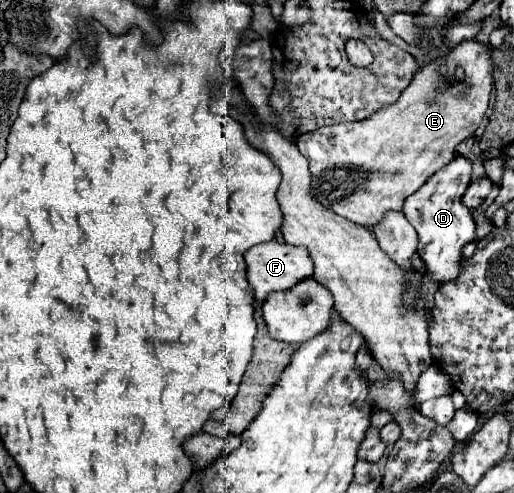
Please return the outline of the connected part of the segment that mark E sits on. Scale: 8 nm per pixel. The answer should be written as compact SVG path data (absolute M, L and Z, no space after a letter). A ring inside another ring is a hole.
M463 40L451 48L445 58L427 62L423 68L419 68L395 104L381 108L367 120L323 126L303 134L297 140L297 146L311 166L311 194L325 208L365 228L373 228L385 212L401 210L403 200L421 188L427 176L445 166L455 156L457 144L477 130L489 106L491 90L495 84L493 72L493 46L481 44L477 40ZM441 66L445 66L449 74L441 74ZM455 68L465 68L465 78L459 82L447 82L447 76L455 74Z

